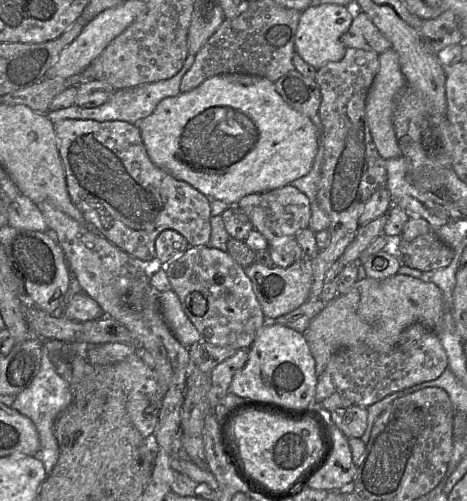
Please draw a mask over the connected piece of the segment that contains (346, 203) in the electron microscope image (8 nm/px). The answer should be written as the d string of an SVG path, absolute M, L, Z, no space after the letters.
M346 47L340 61L319 68L315 81L321 92L319 117L322 122L324 160L321 168L317 200L328 215L329 242L325 249L310 259L313 281L310 298L320 298L328 269L341 257L353 241L358 219L370 197L387 185L386 161L373 142L366 118L366 98L379 67L379 54Z

